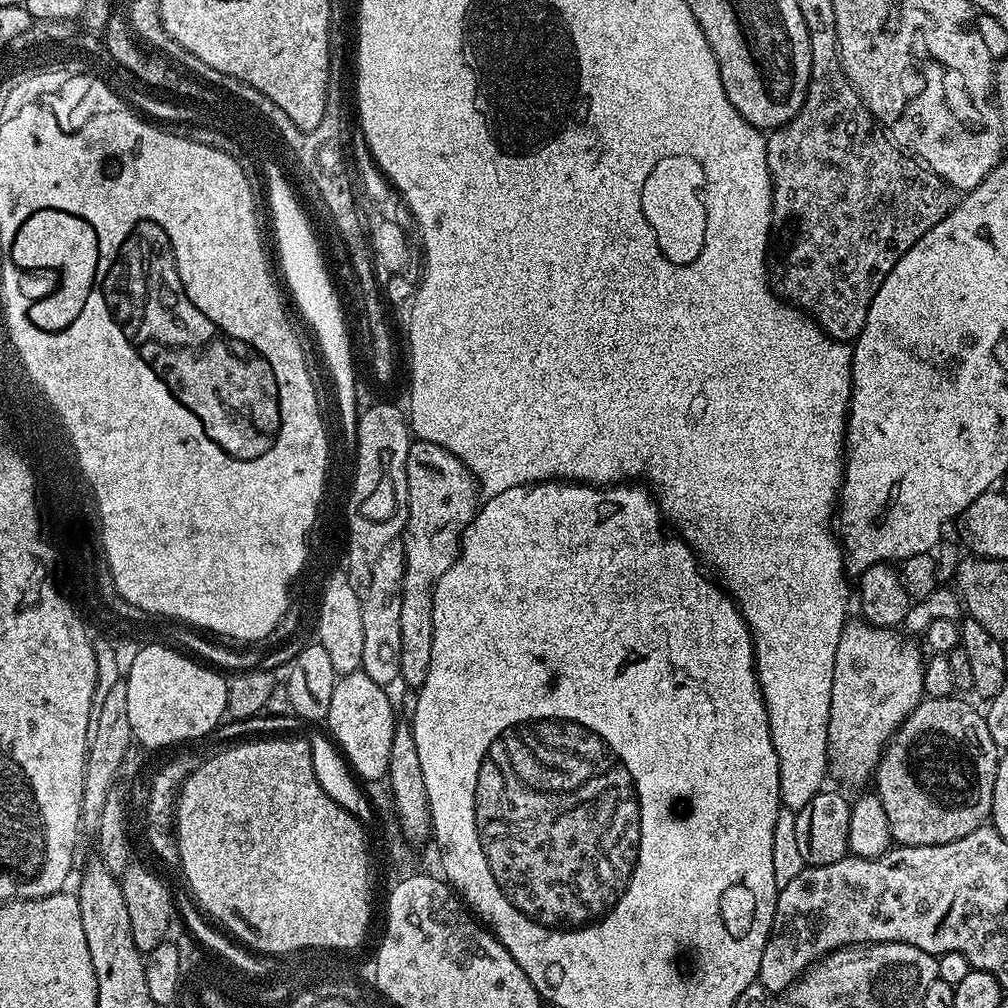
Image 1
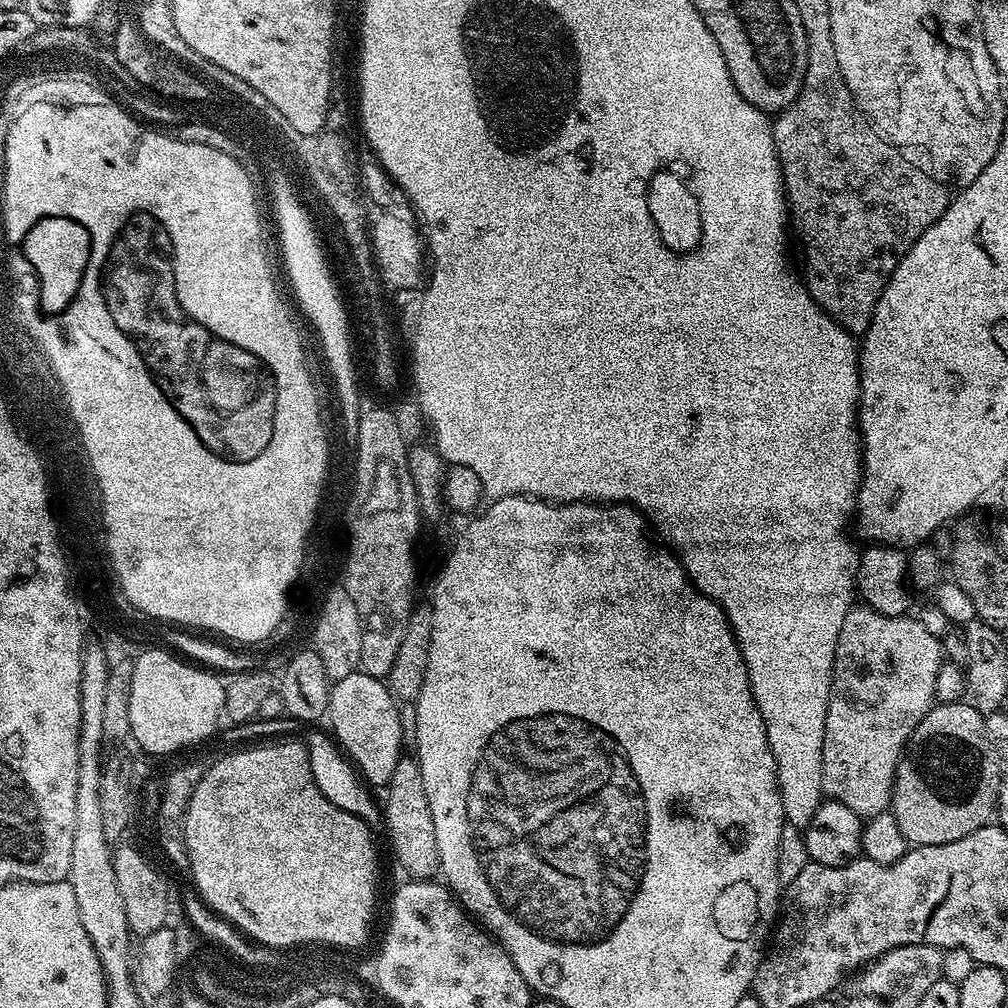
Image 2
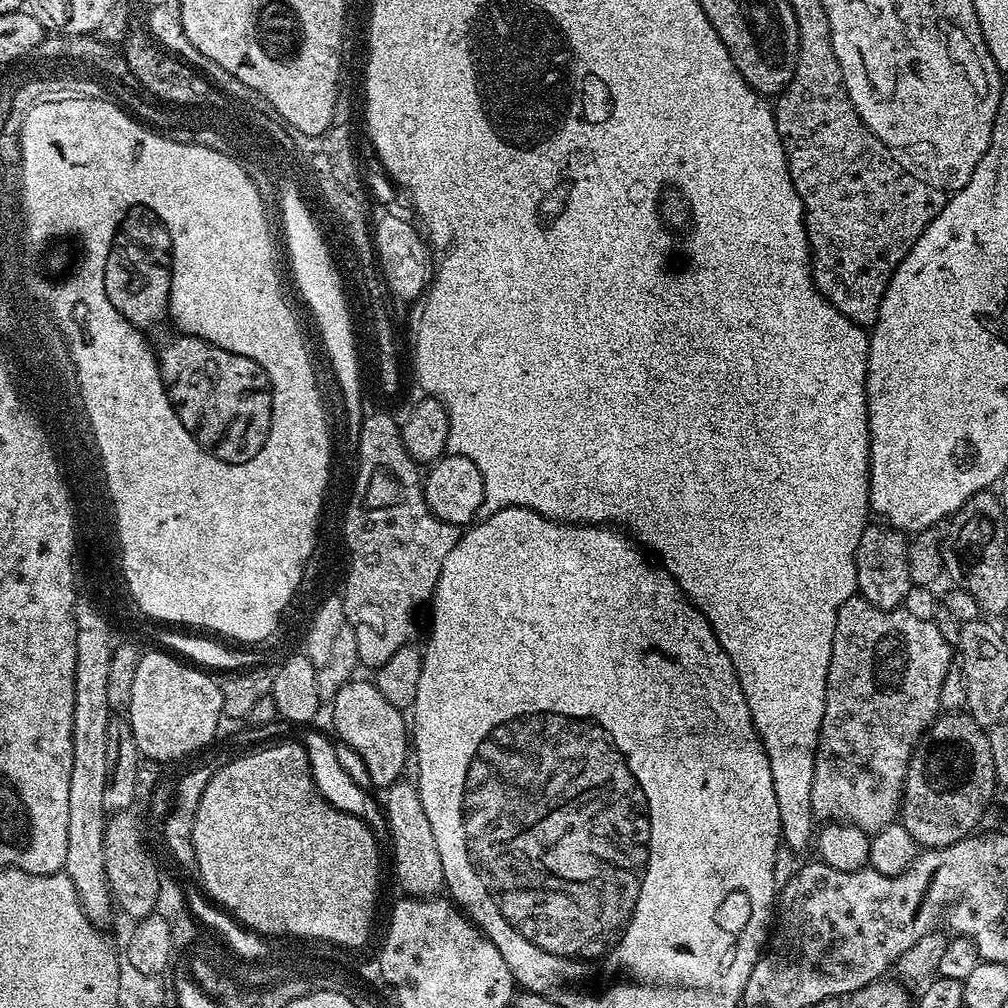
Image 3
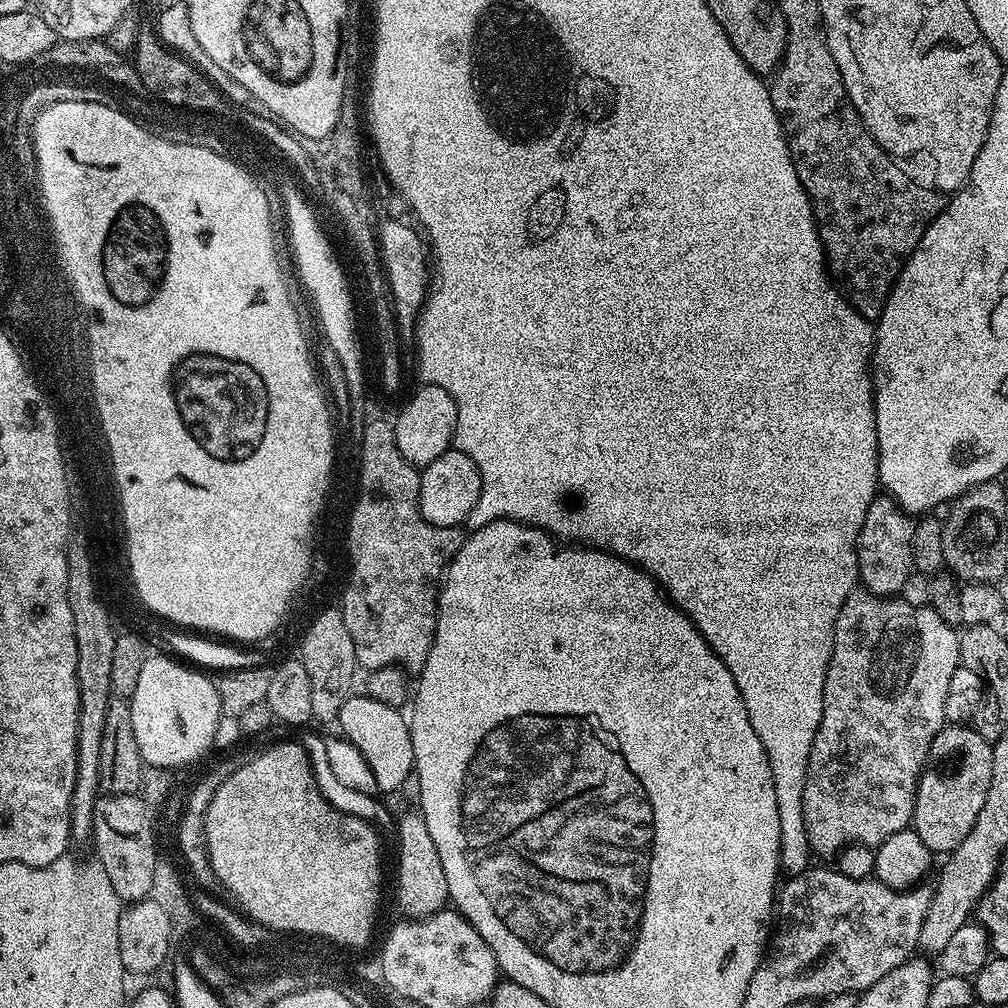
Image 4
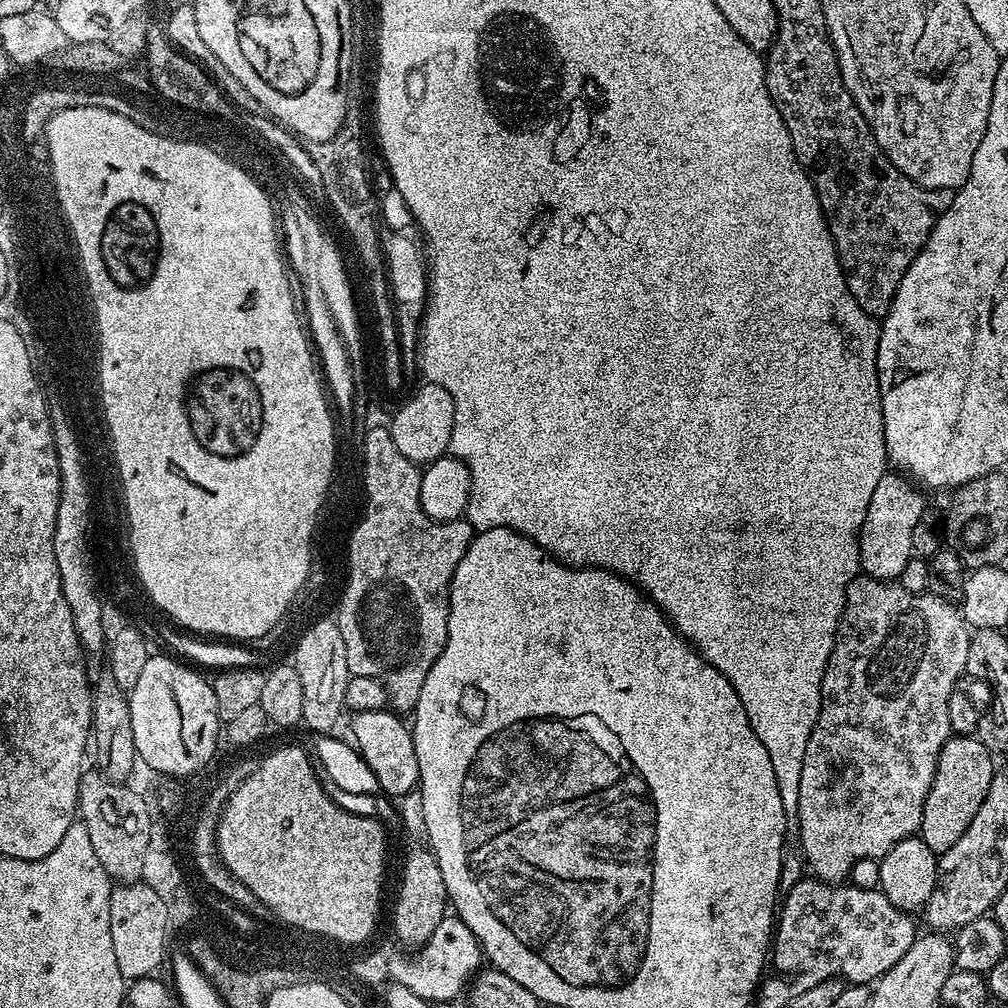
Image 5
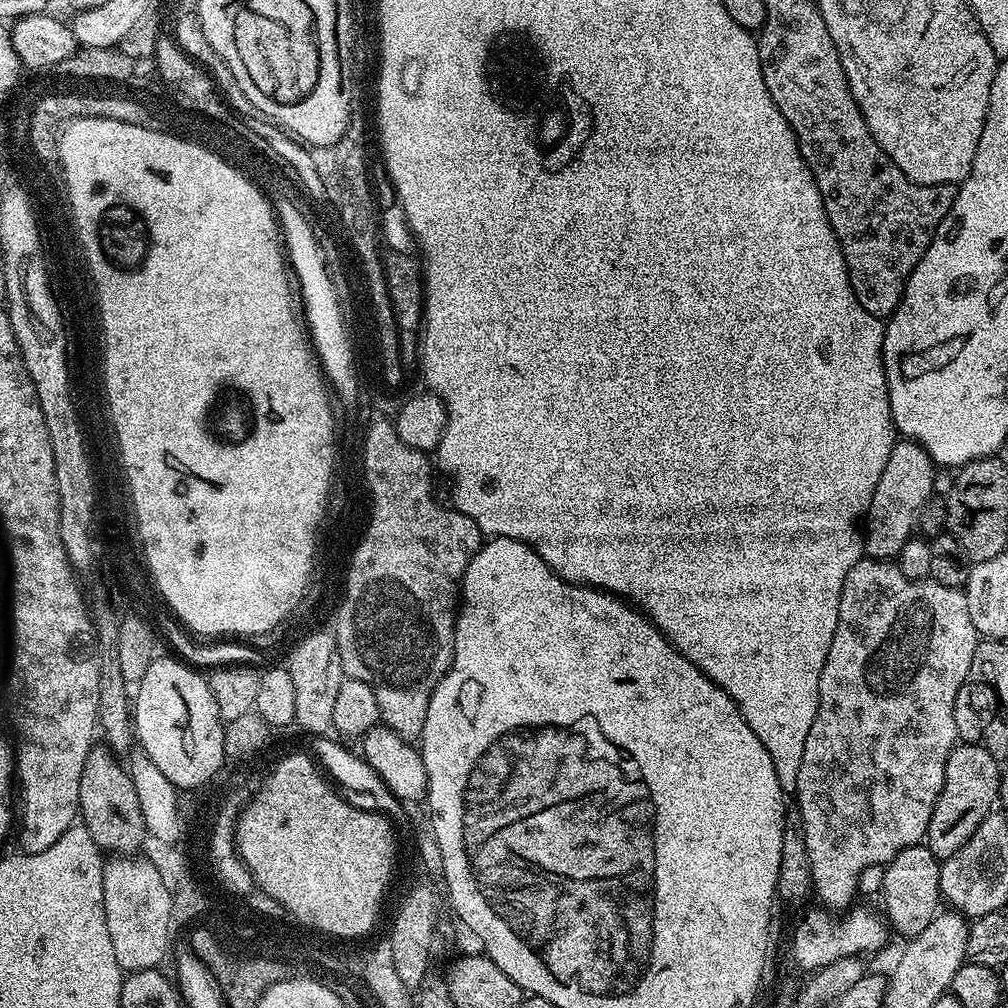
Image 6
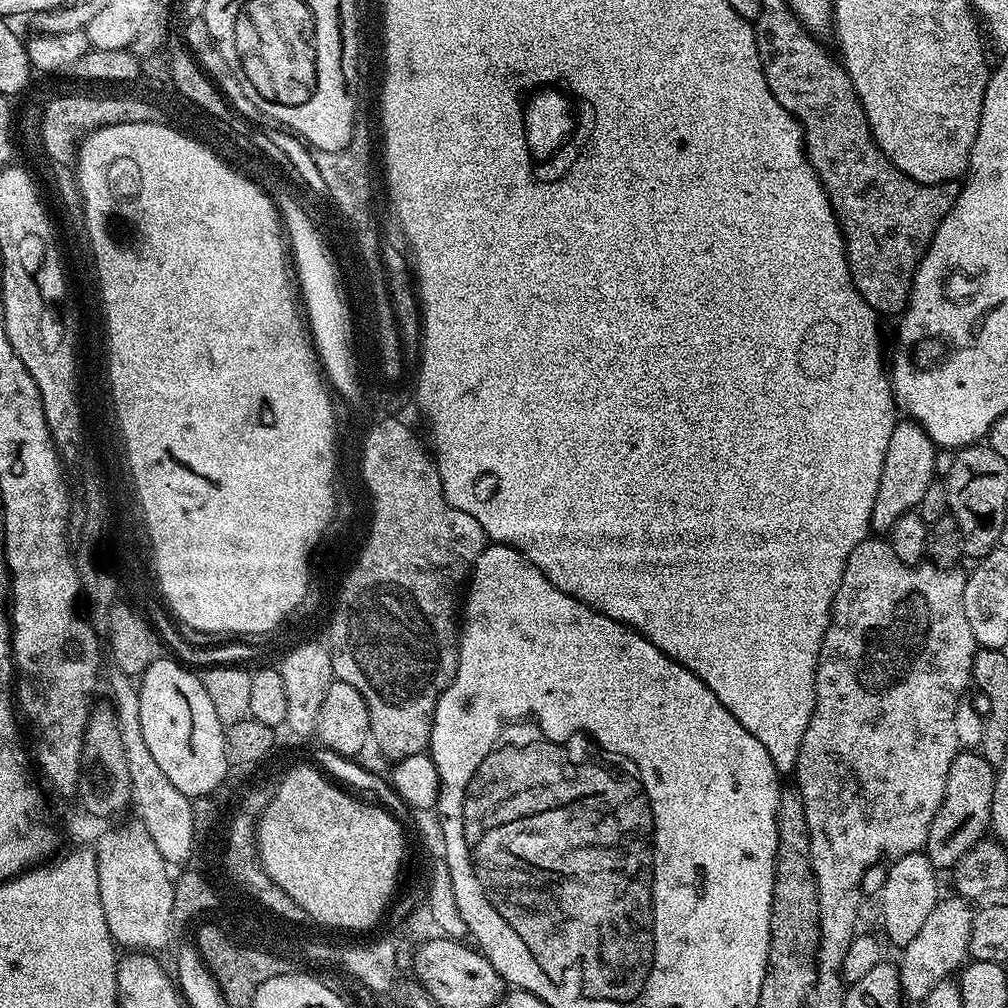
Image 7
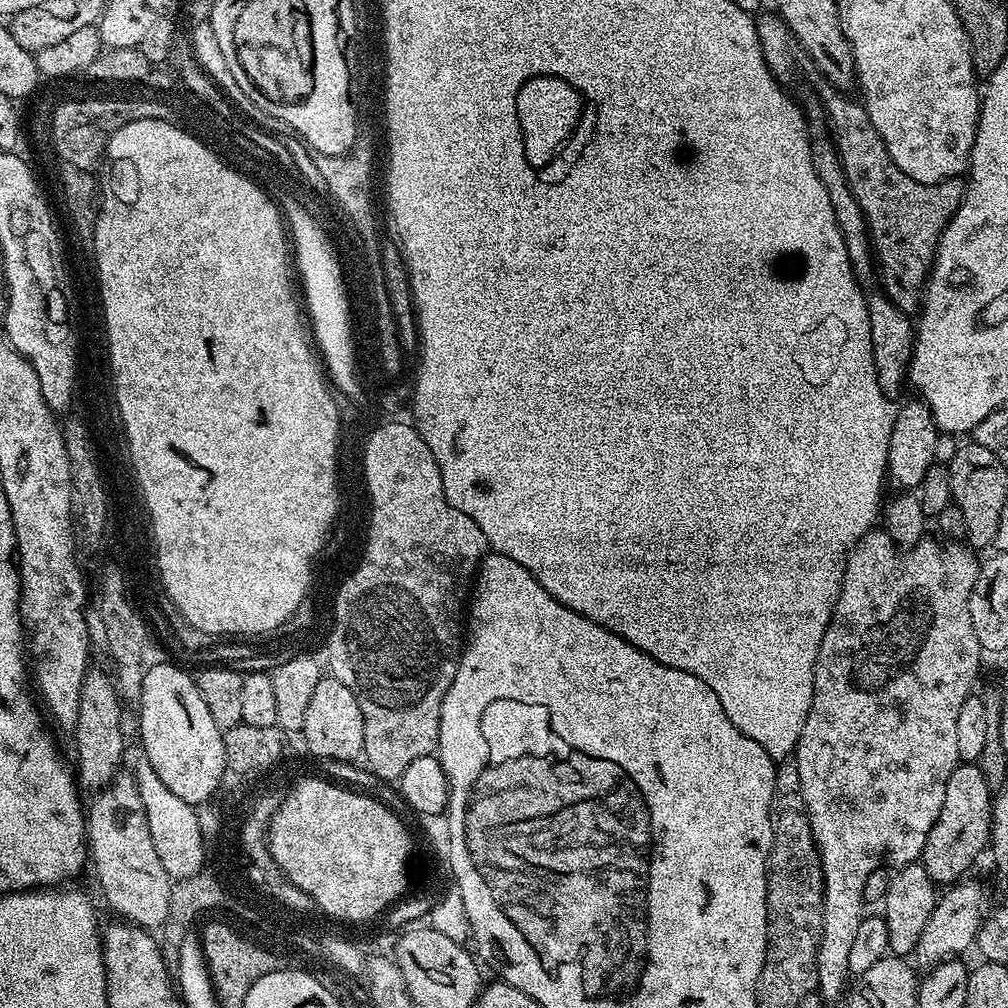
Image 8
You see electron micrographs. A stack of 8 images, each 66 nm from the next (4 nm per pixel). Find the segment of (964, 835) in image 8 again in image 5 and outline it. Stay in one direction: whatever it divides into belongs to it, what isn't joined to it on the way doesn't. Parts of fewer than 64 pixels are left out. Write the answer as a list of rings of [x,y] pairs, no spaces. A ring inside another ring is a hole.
[[[975,735],[948,737],[938,754],[934,782],[930,786],[930,794],[926,794],[926,802],[922,810],[919,837],[938,854],[950,850],[962,834],[966,834],[966,826],[970,826],[970,818],[978,814],[978,806],[986,798],[986,790],[990,790],[990,782],[994,771],[993,753],[976,740]]]

